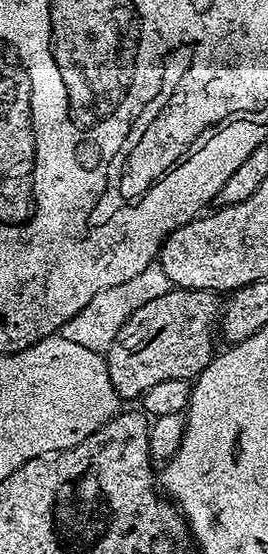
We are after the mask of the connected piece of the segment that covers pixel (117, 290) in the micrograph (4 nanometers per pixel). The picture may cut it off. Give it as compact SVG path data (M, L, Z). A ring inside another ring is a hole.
M154 261L136 277L130 277L119 285L111 285L111 289L103 289L103 293L95 293L95 297L91 297L91 301L87 301L87 305L83 305L83 309L79 309L75 317L71 317L71 321L61 326L59 333L74 345L83 345L86 349L104 353L109 350L111 341L115 341L119 329L123 329L135 309L147 305L147 301L155 301L155 297L163 297L163 293L170 290L167 273L163 273L160 262Z

